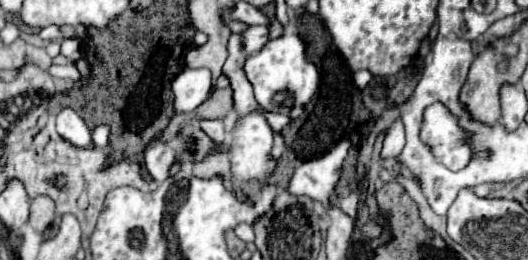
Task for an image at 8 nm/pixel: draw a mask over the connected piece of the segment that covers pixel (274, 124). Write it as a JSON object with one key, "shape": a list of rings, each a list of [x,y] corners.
{"shape":[[[268,113],[268,123],[270,127],[274,129],[274,133],[278,133],[280,129],[284,129],[288,123],[292,123],[292,117],[290,115],[280,115],[280,113]]]}

